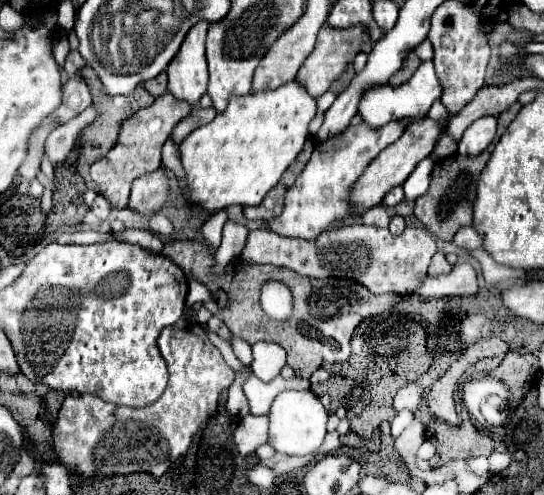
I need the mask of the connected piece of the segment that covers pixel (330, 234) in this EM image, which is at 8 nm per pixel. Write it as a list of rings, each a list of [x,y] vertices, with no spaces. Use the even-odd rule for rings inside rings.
[[[362,223],[344,225],[322,233],[316,241],[288,239],[266,229],[248,233],[248,241],[240,253],[244,265],[272,263],[276,267],[294,269],[306,277],[344,277],[366,285],[372,293],[400,293],[410,295],[418,287],[418,279],[426,275],[432,255],[436,253],[436,241],[422,227],[406,227],[402,235],[394,237],[388,229],[370,227]]]

